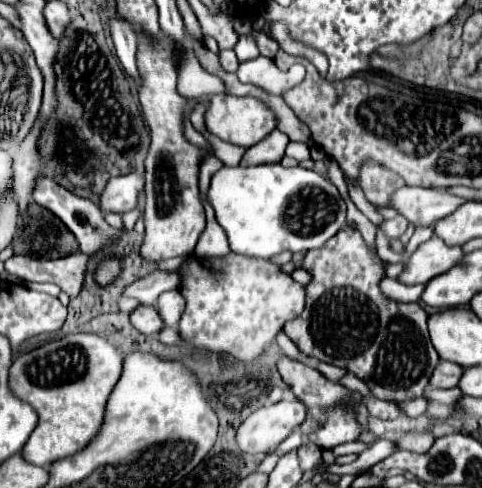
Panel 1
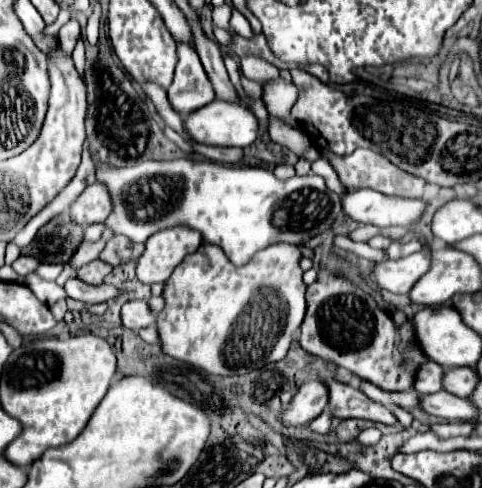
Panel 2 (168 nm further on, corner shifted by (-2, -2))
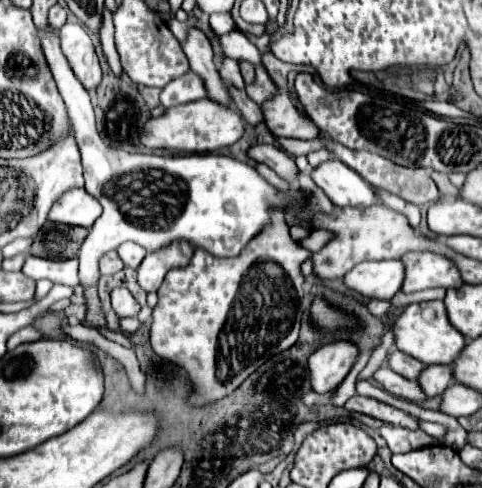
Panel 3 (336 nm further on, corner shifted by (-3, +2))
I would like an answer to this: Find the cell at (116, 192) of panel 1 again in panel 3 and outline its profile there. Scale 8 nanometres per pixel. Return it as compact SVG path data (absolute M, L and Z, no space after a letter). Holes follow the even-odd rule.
M83 187L69 189L61 199L53 205L53 211L49 213L49 219L55 223L65 223L65 225L79 225L89 229L95 219L101 215L101 205L99 201L89 195Z

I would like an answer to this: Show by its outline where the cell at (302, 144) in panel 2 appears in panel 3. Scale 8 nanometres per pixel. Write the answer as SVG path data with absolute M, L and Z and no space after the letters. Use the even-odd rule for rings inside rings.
M261 63L255 65L255 81L249 83L245 87L245 91L257 105L263 105L265 101L269 101L281 93L281 89L273 83L273 79L269 77L269 73L265 71L265 67Z

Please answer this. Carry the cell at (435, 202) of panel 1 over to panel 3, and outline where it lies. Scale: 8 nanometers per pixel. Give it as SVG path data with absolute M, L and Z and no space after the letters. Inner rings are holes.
M335 159L315 169L313 181L327 193L327 197L337 207L353 207L359 211L367 211L381 203L377 191L365 179L361 179L357 171L345 167L343 163L337 163Z

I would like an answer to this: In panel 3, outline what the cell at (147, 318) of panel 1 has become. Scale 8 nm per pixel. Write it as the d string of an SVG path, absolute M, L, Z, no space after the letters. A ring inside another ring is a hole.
M117 287L111 291L111 305L117 317L137 317L137 313L141 311L141 305L125 287Z

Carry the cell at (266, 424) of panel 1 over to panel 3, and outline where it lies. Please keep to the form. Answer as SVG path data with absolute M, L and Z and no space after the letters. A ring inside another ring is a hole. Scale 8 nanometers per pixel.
M337 341L323 345L309 357L309 379L315 393L335 391L345 375L349 373L353 361L357 359L357 347L347 341Z

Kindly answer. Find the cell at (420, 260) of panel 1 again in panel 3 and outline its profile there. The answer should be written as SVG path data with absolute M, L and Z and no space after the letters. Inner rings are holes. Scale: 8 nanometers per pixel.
M381 259L357 263L347 275L345 285L375 299L391 299L401 291L405 265L401 259Z

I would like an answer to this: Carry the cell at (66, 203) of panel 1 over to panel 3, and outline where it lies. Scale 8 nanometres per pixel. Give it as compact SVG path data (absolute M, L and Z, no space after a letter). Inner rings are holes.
M123 243L119 249L117 249L117 253L119 253L119 257L121 257L121 261L127 265L127 267L137 267L141 261L143 261L143 257L145 257L145 249L141 249L137 243Z

